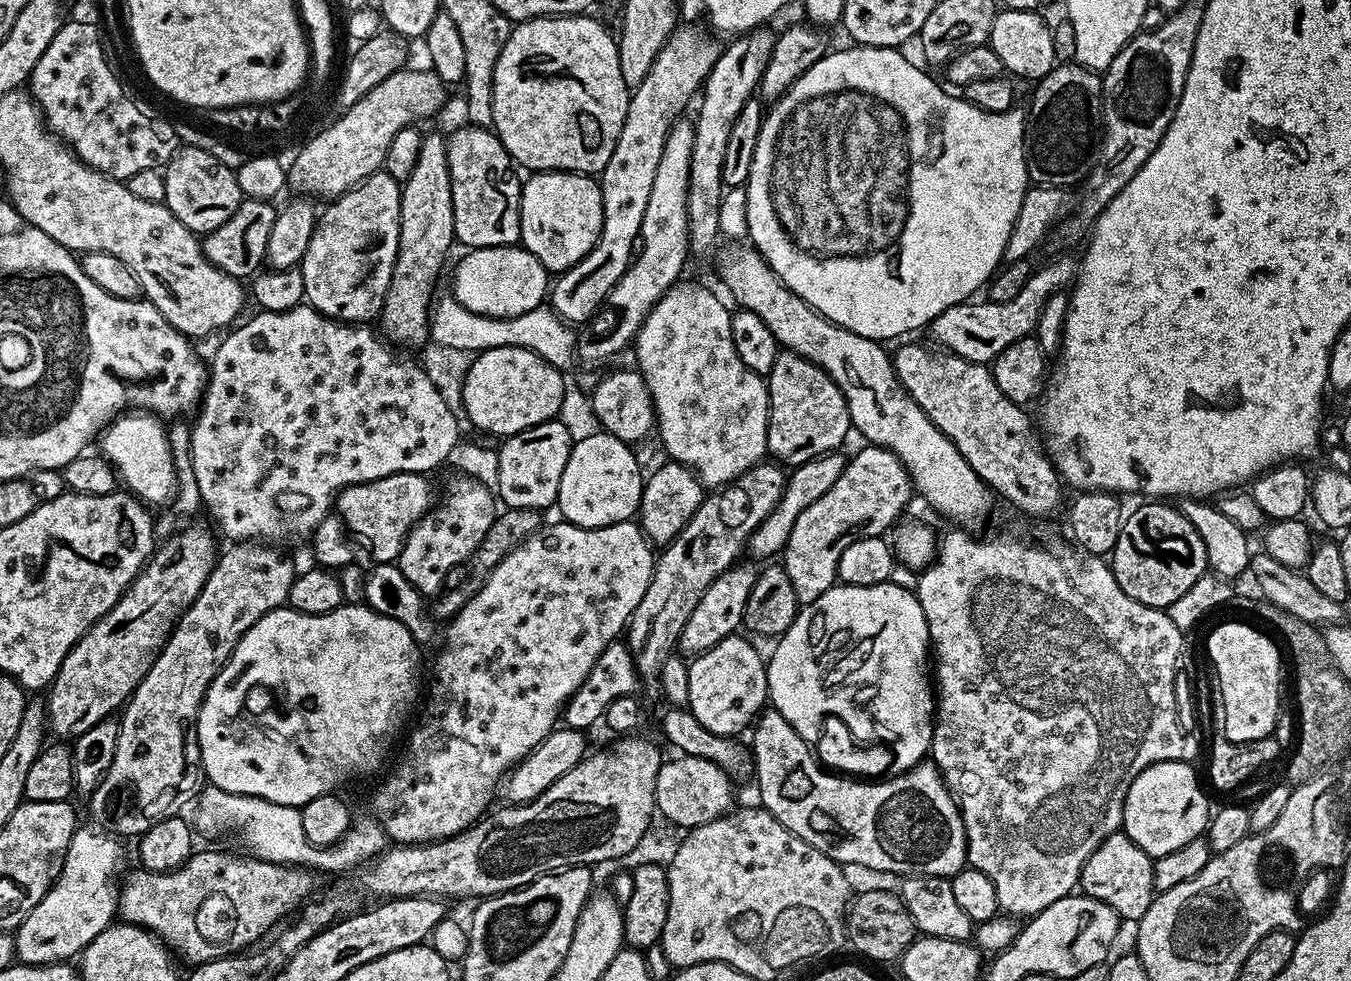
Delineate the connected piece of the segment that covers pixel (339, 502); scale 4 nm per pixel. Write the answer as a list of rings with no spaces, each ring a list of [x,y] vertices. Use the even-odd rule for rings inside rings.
[[[399,472],[372,482],[352,484],[337,496],[335,511],[353,537],[361,536],[372,547],[371,559],[375,563],[393,563],[404,548],[408,531],[433,507],[432,484],[428,479],[418,472]]]

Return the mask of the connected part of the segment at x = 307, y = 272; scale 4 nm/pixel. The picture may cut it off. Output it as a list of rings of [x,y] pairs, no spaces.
[[[377,170],[335,197],[325,212],[319,213],[306,254],[299,262],[304,300],[323,316],[341,322],[368,322],[377,315],[396,265],[400,241],[401,185],[388,172]]]

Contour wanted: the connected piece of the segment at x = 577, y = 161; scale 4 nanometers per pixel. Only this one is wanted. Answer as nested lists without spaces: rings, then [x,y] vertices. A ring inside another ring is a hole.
[[[567,14],[564,16],[534,16],[529,20],[521,20],[508,33],[508,41],[502,46],[502,50],[496,59],[494,72],[492,74],[492,122],[491,127],[494,129],[496,136],[501,140],[502,146],[508,151],[511,159],[521,164],[524,168],[532,168],[533,173],[537,172],[583,172],[585,174],[598,174],[606,166],[606,162],[610,162],[610,154],[614,154],[614,146],[620,137],[622,126],[626,122],[626,114],[630,111],[630,104],[628,104],[628,96],[630,96],[630,89],[626,86],[625,79],[622,78],[622,69],[619,65],[619,50],[617,48],[617,37],[607,32],[598,21],[592,17],[592,14]]]

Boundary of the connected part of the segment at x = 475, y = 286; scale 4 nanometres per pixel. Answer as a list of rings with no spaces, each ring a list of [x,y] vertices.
[[[523,246],[480,247],[463,254],[454,270],[450,292],[471,313],[492,319],[516,319],[541,305],[548,290],[548,272]]]

